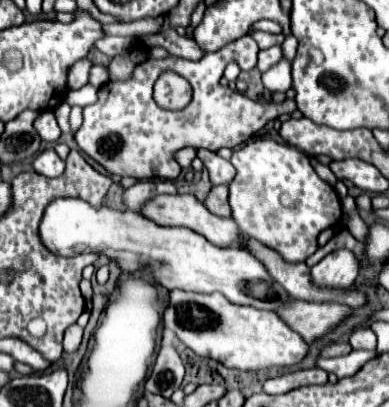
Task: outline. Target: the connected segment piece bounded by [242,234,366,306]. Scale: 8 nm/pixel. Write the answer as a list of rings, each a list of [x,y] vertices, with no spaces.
[[[246,234],[242,236],[244,236],[242,238],[244,248],[252,252],[256,258],[260,258],[270,278],[278,282],[292,298],[306,300],[306,302],[340,302],[348,306],[362,306],[366,302],[364,294],[358,290],[326,290],[326,288],[314,286],[308,276],[310,268],[304,262],[296,262],[296,264],[286,262],[284,258],[280,258],[280,254],[260,244],[258,240],[246,238]]]

